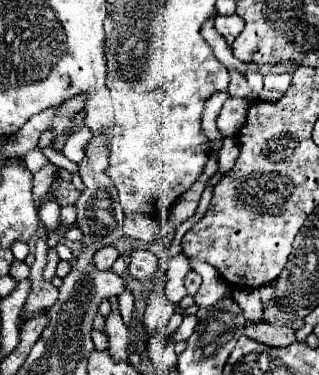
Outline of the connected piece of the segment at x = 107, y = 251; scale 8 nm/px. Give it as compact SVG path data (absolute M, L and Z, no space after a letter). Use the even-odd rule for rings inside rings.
M105 246L99 252L95 252L93 266L95 266L95 270L111 270L111 266L115 264L117 258L119 258L119 252L113 246Z

